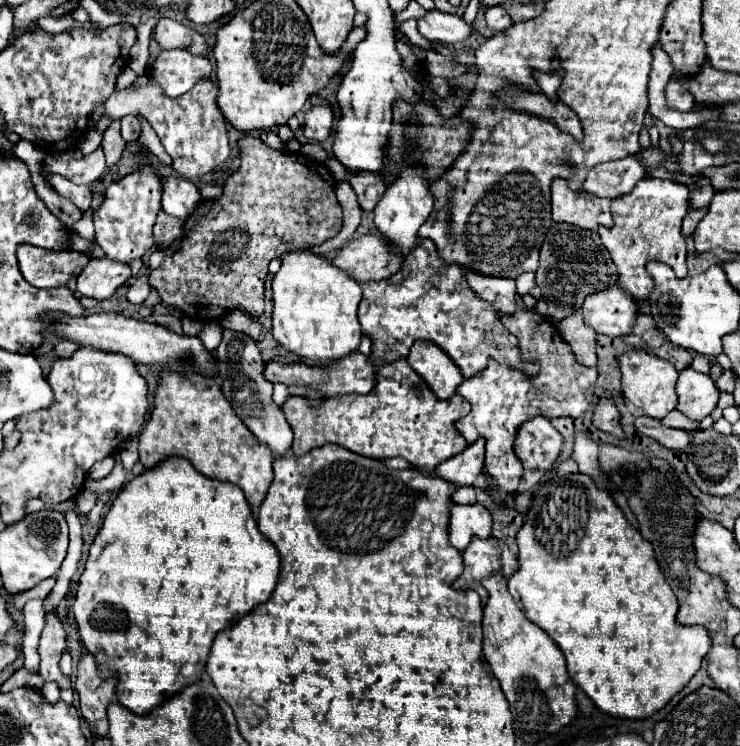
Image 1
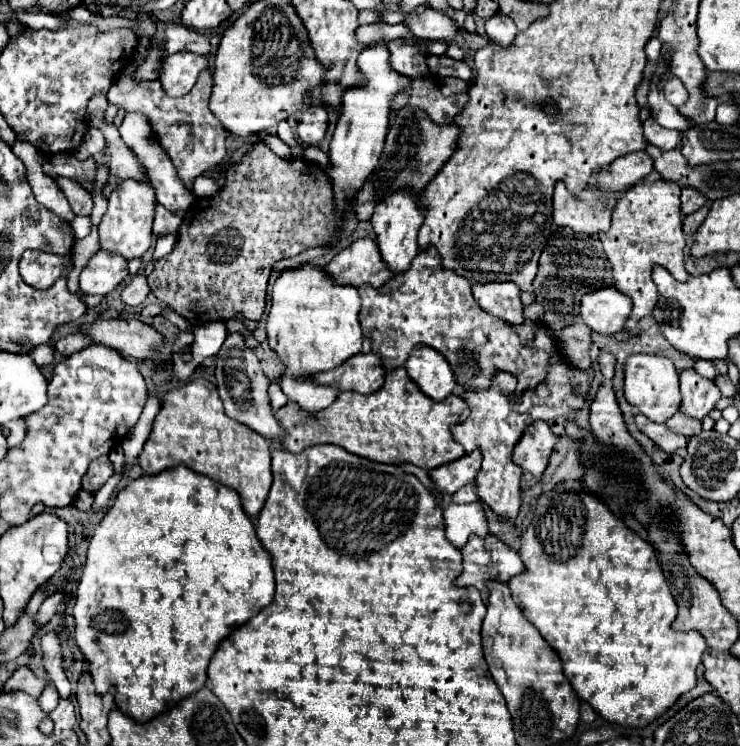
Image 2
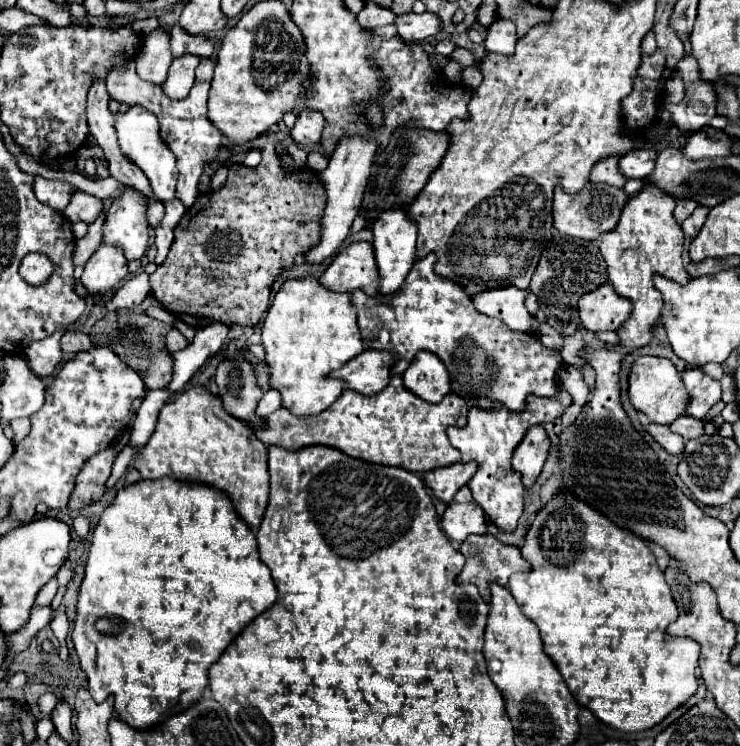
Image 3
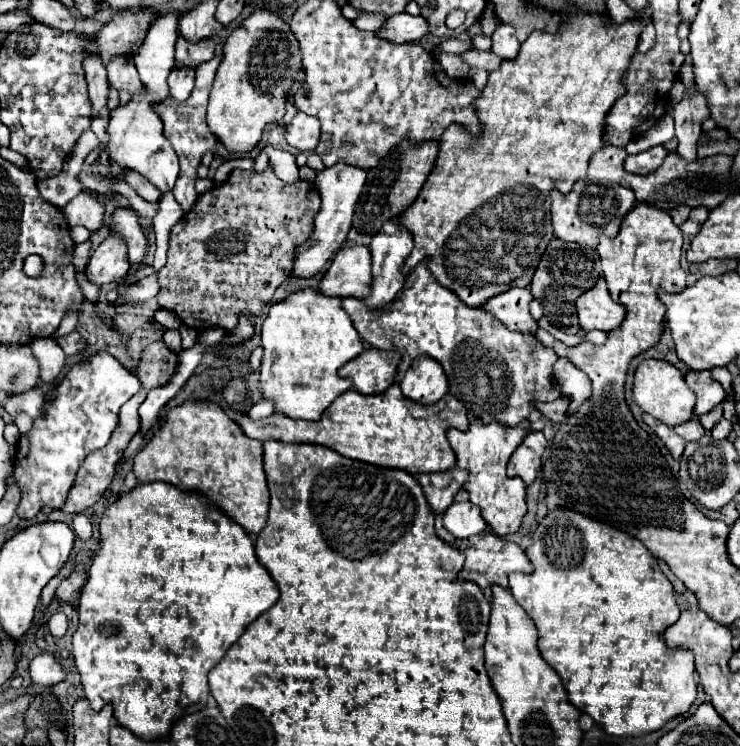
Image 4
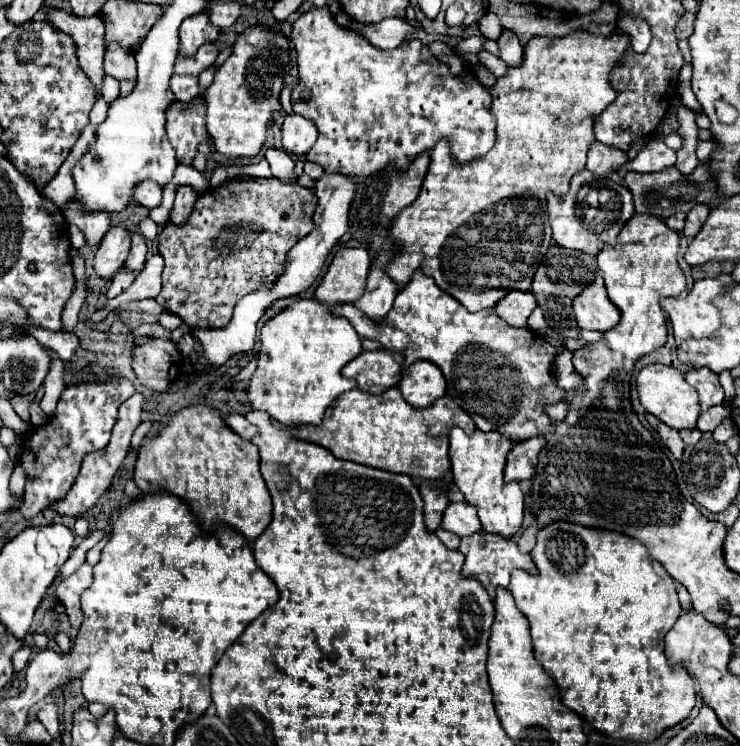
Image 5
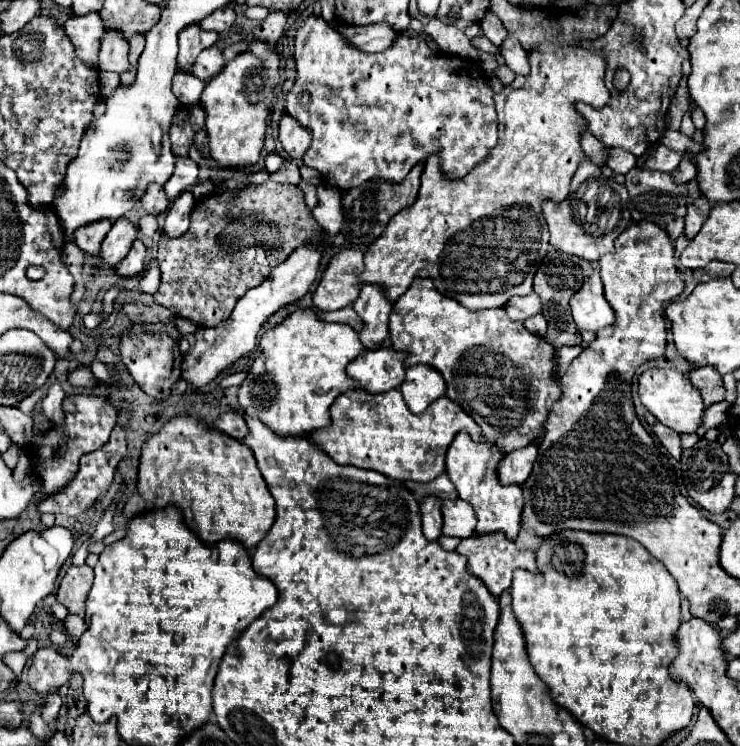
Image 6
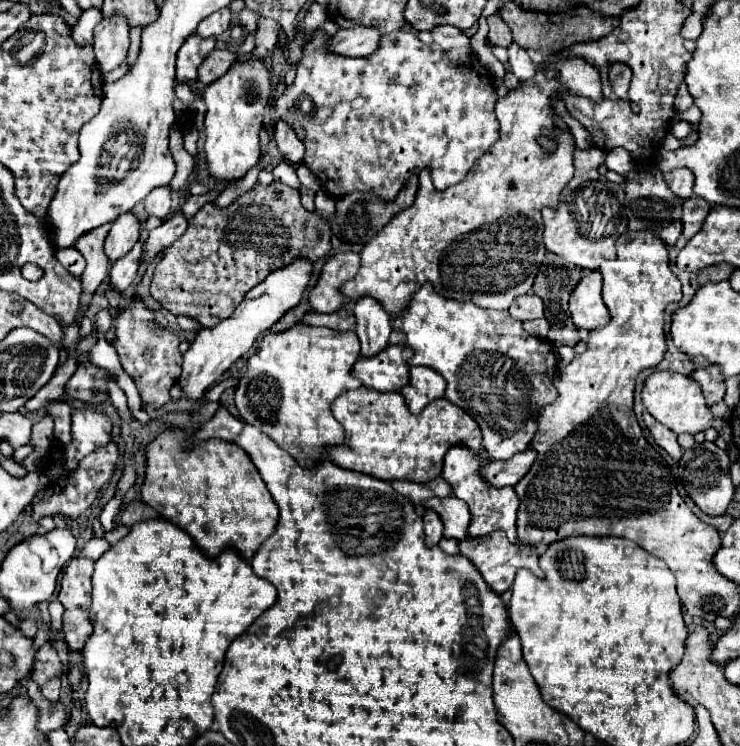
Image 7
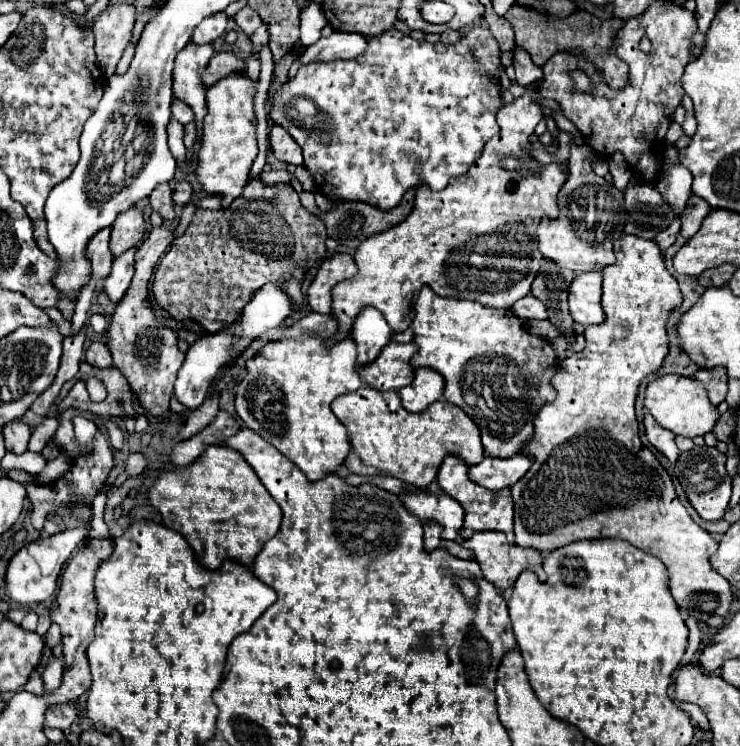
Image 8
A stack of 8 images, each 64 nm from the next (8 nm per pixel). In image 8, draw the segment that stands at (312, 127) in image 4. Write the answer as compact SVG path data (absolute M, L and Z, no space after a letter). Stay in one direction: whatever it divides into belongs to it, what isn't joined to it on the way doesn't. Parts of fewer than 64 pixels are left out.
M272 126L272 132L270 132L270 148L272 148L274 156L280 162L286 162L286 164L292 164L292 166L300 166L302 164L300 146L294 144L292 136L288 136L288 132L280 130L280 126Z

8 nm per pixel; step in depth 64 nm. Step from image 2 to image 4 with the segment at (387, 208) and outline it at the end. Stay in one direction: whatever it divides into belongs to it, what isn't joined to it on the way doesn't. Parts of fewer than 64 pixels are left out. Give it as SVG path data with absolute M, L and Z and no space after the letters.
M388 220L388 224L384 224L384 228L372 238L372 242L370 242L370 252L372 252L372 288L370 288L370 294L362 300L370 310L380 310L380 308L384 308L386 304L390 304L396 298L396 294L404 286L402 266L404 266L408 254L412 252L412 248L414 248L412 236L408 234L408 230L400 230L398 220Z

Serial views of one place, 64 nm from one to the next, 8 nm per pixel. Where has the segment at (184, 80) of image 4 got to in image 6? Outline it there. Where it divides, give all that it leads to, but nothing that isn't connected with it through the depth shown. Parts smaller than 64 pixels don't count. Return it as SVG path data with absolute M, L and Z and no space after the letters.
M178 72L174 76L174 86L172 86L176 98L184 104L184 106L190 106L190 104L198 104L200 102L200 94L204 90L204 82L198 80L196 76L192 74L184 74L184 72Z

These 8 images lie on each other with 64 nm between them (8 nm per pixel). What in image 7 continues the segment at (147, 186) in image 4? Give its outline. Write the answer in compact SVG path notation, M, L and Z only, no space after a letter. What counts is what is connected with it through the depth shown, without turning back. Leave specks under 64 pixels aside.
M170 186L154 188L144 202L148 214L158 214L160 218L166 218L170 214Z

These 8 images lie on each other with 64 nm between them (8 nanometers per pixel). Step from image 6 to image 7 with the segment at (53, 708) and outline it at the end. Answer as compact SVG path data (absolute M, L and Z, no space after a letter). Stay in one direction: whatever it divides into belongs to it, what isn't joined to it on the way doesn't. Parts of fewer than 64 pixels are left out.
M60 676L48 680L48 682L42 686L42 694L44 694L50 702L58 702L58 700L60 700Z

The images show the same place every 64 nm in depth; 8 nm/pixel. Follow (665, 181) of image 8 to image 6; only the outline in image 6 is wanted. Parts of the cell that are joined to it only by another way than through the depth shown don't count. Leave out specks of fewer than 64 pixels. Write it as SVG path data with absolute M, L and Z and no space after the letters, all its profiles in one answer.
M686 156L682 160L682 164L672 172L672 182L674 184L688 184L692 178L696 178L696 168L694 168L690 156Z

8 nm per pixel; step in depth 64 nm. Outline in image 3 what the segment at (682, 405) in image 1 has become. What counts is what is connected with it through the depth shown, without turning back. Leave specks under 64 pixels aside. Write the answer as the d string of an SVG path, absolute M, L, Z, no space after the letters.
M690 368L682 372L682 380L692 396L690 406L688 406L688 414L694 418L704 418L708 414L708 410L720 402L722 398L722 390L720 390L720 382L706 376L702 370L698 368Z

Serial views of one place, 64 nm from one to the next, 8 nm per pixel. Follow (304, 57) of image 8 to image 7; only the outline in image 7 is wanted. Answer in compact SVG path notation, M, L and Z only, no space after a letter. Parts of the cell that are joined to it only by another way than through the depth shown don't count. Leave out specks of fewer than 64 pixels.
M356 26L356 28L340 28L328 42L328 50L332 54L340 56L370 56L380 42L380 30L378 28L366 28L366 26Z

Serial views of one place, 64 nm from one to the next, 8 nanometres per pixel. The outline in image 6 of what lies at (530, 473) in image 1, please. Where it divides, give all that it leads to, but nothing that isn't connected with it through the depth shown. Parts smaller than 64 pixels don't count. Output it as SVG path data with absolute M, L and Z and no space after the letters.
M530 444L528 448L520 448L520 452L510 452L508 456L504 456L496 468L500 484L502 486L522 484L530 476L536 456L538 456L536 444Z

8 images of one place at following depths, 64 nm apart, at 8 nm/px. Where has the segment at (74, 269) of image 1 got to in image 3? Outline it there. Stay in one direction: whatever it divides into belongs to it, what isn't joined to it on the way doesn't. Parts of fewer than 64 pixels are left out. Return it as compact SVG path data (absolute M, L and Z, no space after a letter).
M28 254L20 264L20 276L30 284L44 284L44 280L52 274L52 262L44 254Z

